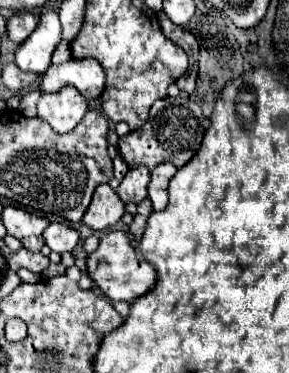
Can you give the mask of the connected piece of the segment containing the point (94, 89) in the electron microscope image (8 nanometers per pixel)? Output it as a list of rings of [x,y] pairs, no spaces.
[[[70,59],[62,65],[50,65],[38,83],[42,93],[54,93],[62,85],[74,85],[84,97],[98,97],[104,89],[104,69],[96,59]]]

